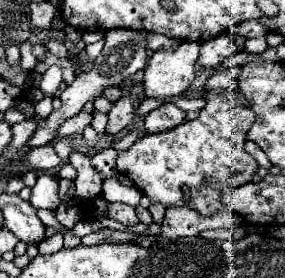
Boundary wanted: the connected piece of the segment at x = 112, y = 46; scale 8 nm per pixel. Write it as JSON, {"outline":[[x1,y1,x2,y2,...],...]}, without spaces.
{"outline":[[126,28,108,30,108,32,104,34,104,40,106,40,106,44,104,44,104,50,102,50,102,54,100,54,100,56,98,56,98,58,92,62,92,68,88,68,84,74,76,76,76,80,74,80,72,84,68,84,68,86,66,86,66,88,60,92,62,108,53,110,50,113,48,116,48,122,46,122,46,126,34,132,34,136,28,140,28,146,42,146,42,144,48,144,48,142,52,142,52,140,54,140,54,134,56,134,56,126,60,126,60,124,64,122,64,118,72,118,74,114,78,114,78,112,84,108,84,104,86,104,86,102,90,102,90,100,96,100,98,96,102,96,106,88,110,88,110,86,120,86,120,82,122,82,124,78,128,78,128,76,134,76,136,72,144,70,144,68,146,68,146,34,152,34,152,32,146,32,146,30,126,30]]}

